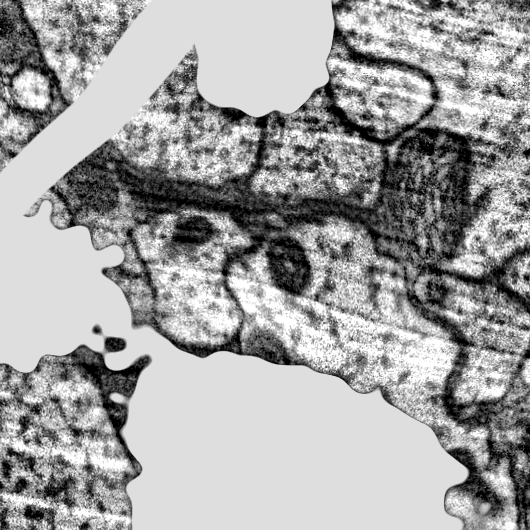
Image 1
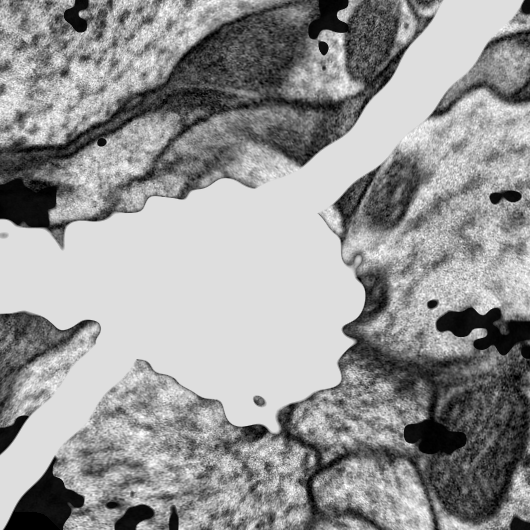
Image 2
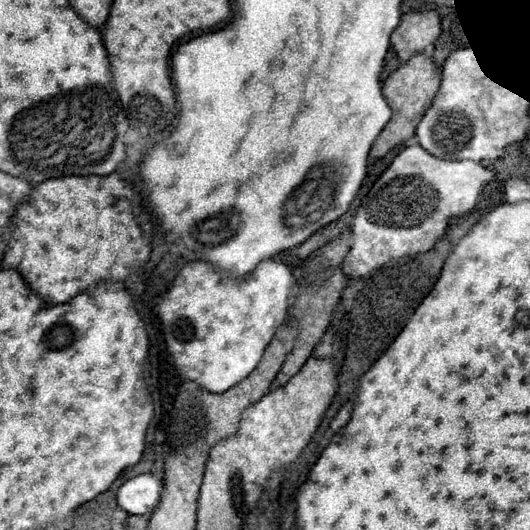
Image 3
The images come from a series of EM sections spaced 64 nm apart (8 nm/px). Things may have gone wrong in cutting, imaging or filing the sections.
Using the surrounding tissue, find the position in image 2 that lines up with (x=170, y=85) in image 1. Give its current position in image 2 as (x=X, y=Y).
(x=179, y=424)

